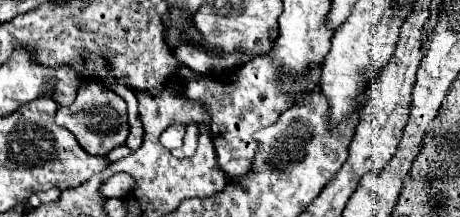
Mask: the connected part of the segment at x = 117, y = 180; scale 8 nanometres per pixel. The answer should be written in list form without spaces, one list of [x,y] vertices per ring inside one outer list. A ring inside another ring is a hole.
[[[116,174],[106,184],[102,184],[102,194],[106,198],[124,198],[130,192],[132,184],[134,180],[130,178],[130,174]]]

